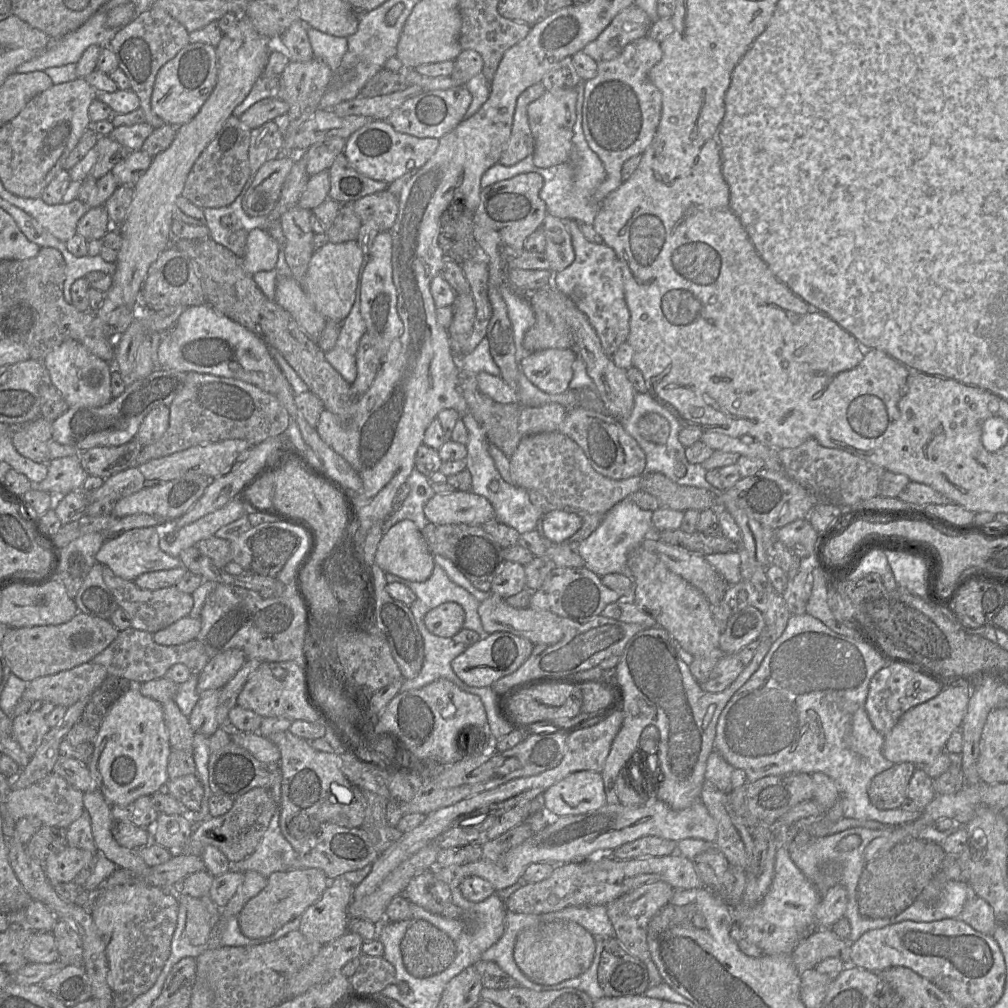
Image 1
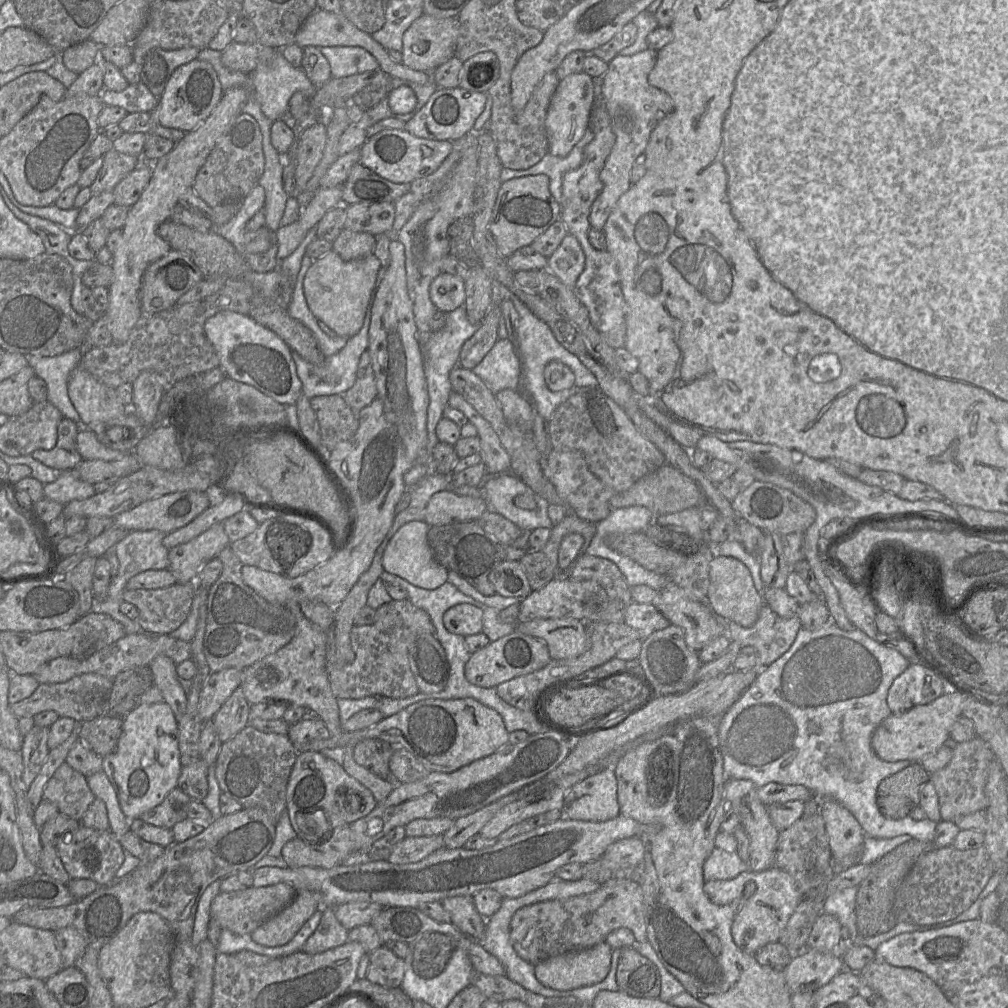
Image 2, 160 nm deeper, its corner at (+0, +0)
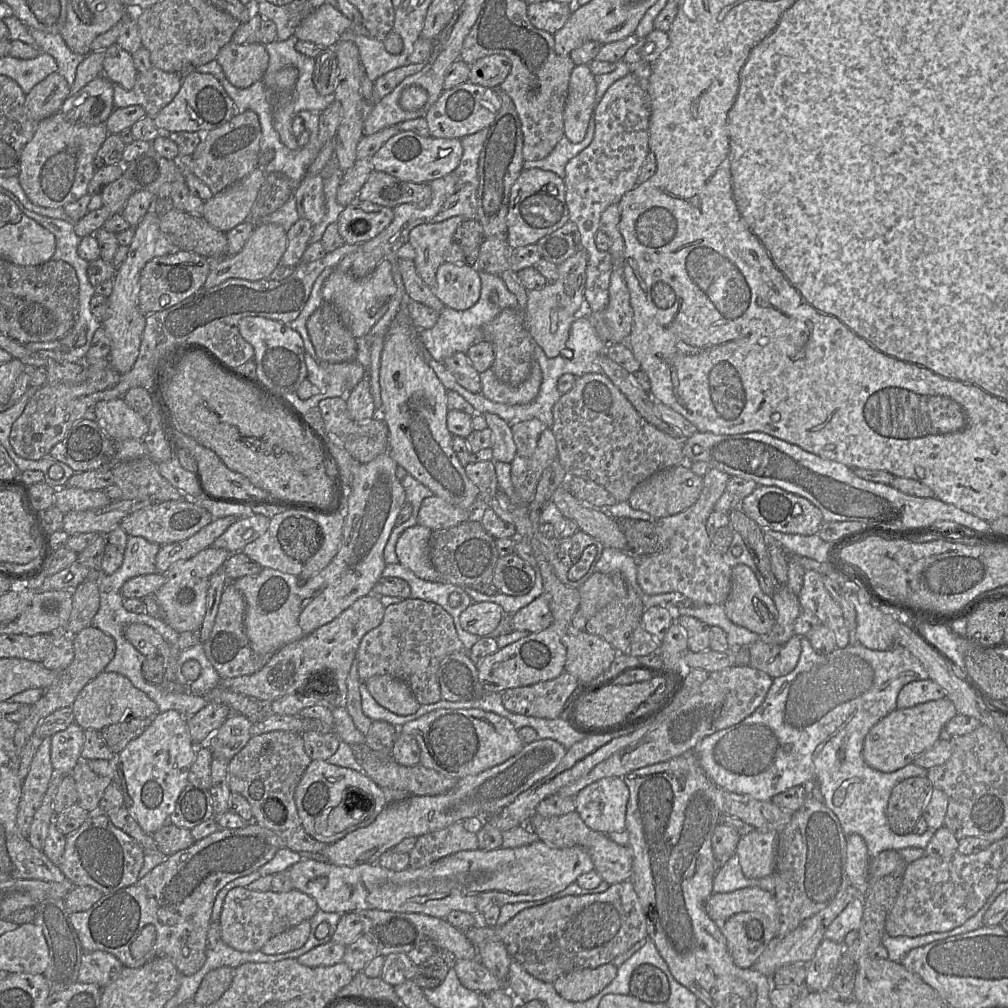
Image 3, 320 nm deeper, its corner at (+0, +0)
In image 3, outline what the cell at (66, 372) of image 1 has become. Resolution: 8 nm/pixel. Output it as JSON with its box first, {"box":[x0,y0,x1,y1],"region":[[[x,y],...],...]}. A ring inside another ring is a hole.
{"box":[92,398,148,440],"region":[[[123,398],[96,403],[92,419],[113,440],[142,440],[148,431],[146,419],[130,408]]]}

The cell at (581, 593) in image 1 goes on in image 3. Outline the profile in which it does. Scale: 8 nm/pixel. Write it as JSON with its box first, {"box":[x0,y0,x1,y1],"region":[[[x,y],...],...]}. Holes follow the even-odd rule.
{"box":[512,593,552,633],"region":[[[545,593],[518,610],[512,617],[513,630],[530,633],[545,630],[552,622],[549,599]]]}

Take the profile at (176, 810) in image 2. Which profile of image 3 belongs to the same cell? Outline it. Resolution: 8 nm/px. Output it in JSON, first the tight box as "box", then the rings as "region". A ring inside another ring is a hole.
{"box":[168,784,214,829],"region":[[[188,784],[181,792],[168,823],[192,829],[214,816],[210,789]]]}

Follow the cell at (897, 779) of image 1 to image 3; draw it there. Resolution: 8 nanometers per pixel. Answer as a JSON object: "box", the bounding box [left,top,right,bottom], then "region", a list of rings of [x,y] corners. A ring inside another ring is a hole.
{"box":[886,776,935,833],"region":[[[915,776],[902,780],[892,789],[886,818],[894,833],[913,833],[917,821],[923,816],[933,788],[935,787],[927,776]]]}

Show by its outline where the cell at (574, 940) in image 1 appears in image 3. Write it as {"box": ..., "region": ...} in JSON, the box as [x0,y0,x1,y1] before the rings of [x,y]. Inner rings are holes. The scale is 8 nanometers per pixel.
{"box":[553,963,617,1001],"region":[[[607,963],[594,969],[571,972],[555,980],[553,986],[566,1000],[586,1001],[596,996],[614,980],[617,969],[613,963]]]}

